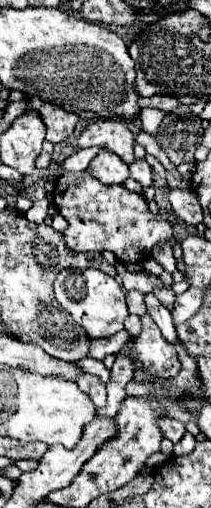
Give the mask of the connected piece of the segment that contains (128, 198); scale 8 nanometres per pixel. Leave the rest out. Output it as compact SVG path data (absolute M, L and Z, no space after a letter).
M89 171L67 173L57 179L53 201L57 211L65 217L67 229L63 239L75 251L111 251L121 263L139 263L149 257L151 249L173 237L171 225L153 215L143 195L131 193L123 185L103 185L89 175Z

